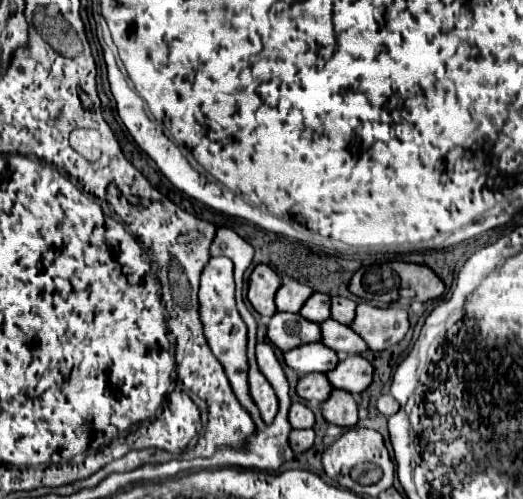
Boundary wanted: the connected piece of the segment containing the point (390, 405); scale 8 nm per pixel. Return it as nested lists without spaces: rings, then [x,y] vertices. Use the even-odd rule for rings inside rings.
[[[381,395],[379,401],[377,401],[377,409],[379,409],[383,415],[391,417],[391,415],[395,415],[395,413],[399,411],[399,403],[397,403],[391,395]]]

